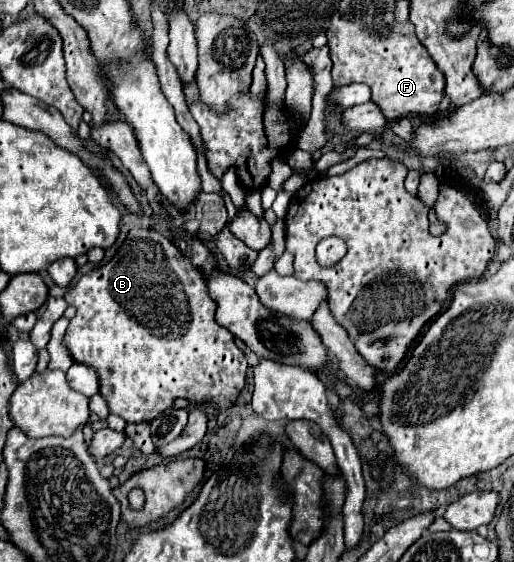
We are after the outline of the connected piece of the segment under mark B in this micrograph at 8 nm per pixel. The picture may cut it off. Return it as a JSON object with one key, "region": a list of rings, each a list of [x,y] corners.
{"region":[[[133,229],[133,231],[129,231],[125,243],[117,251],[117,255],[107,265],[97,267],[97,269],[85,273],[77,283],[73,283],[69,287],[69,291],[63,295],[63,299],[67,301],[67,305],[73,305],[77,309],[77,313],[69,321],[69,327],[67,327],[67,333],[65,333],[65,345],[67,345],[69,353],[71,353],[71,357],[77,363],[89,365],[89,367],[93,367],[99,373],[99,383],[101,383],[99,393],[109,403],[111,413],[119,415],[127,423],[149,423],[149,421],[153,421],[159,413],[163,413],[165,409],[169,409],[177,397],[187,399],[191,405],[205,405],[207,403],[207,405],[213,405],[215,409],[221,409],[221,411],[235,405],[235,401],[237,401],[237,397],[239,397],[239,393],[241,393],[241,389],[245,385],[247,357],[237,347],[235,337],[227,329],[223,329],[221,325],[217,325],[217,321],[215,321],[215,309],[217,309],[217,305],[207,295],[207,287],[205,287],[203,275],[197,269],[193,269],[189,257],[181,255],[181,251],[167,237],[159,235],[153,229]]]}

